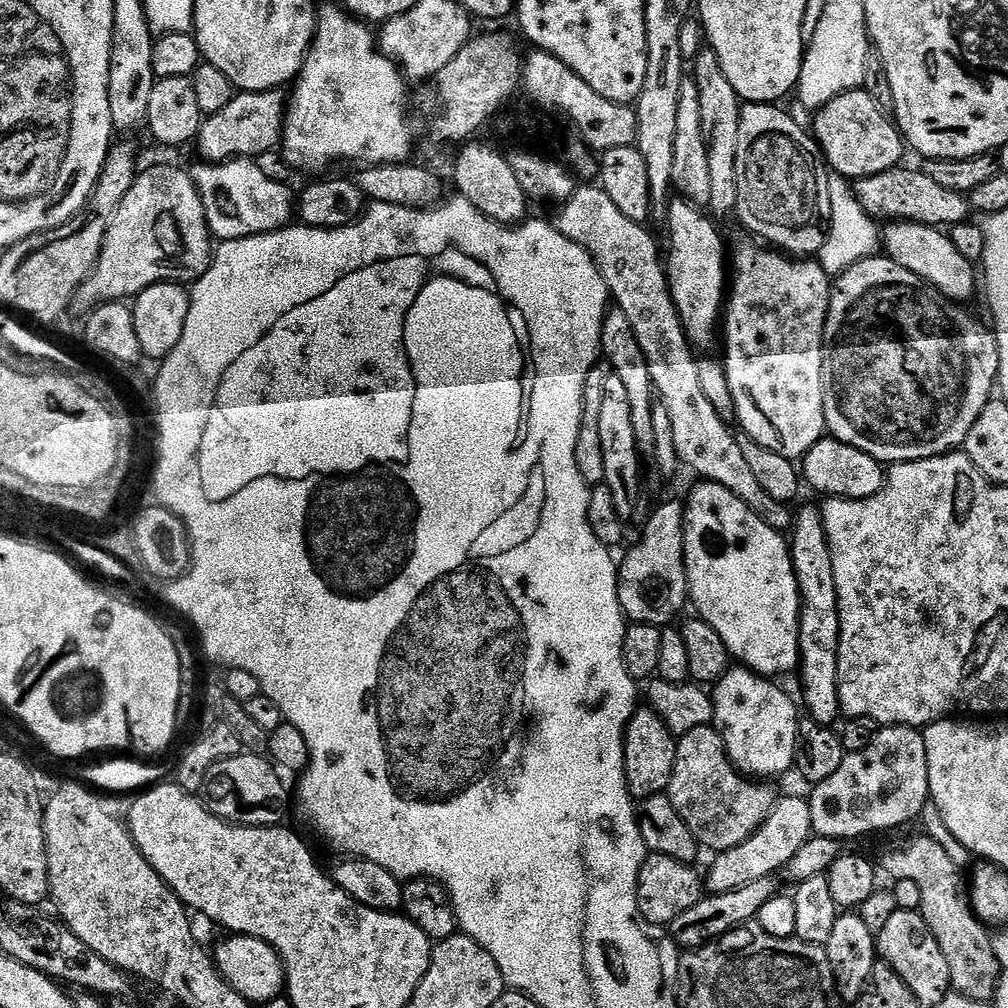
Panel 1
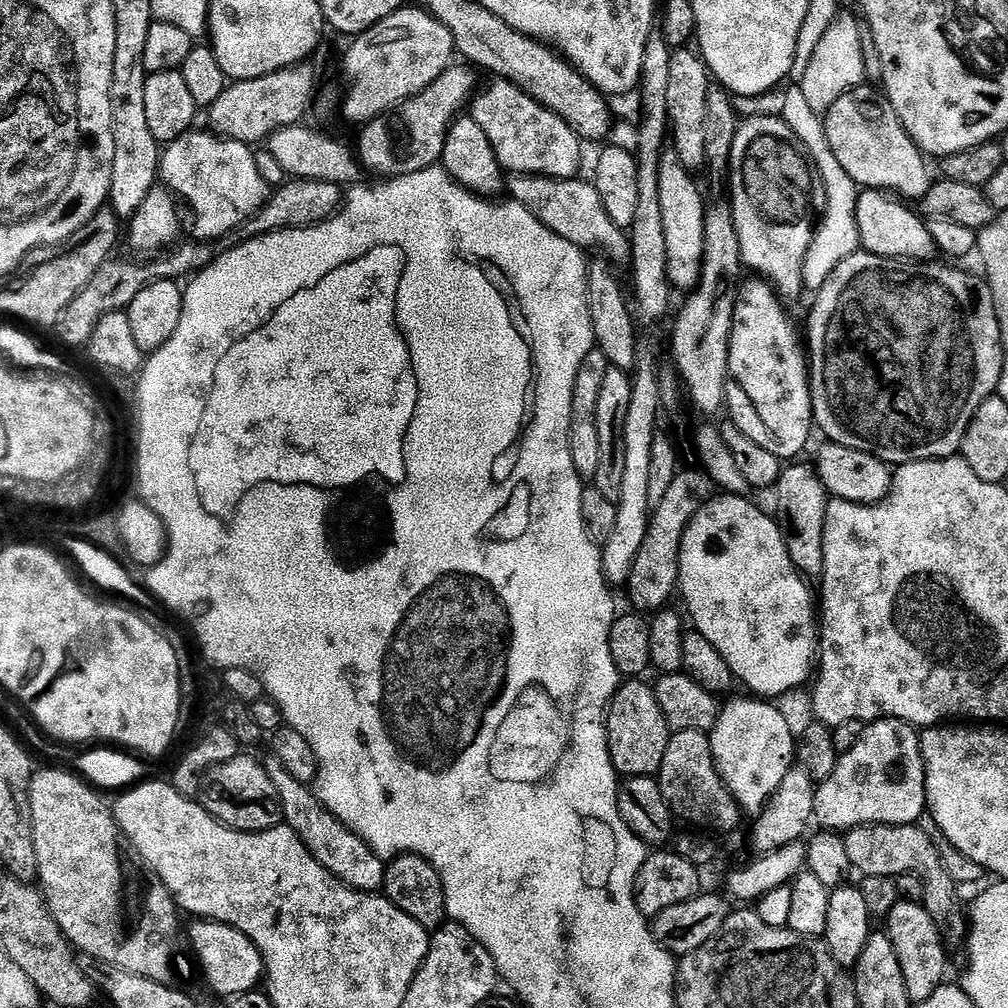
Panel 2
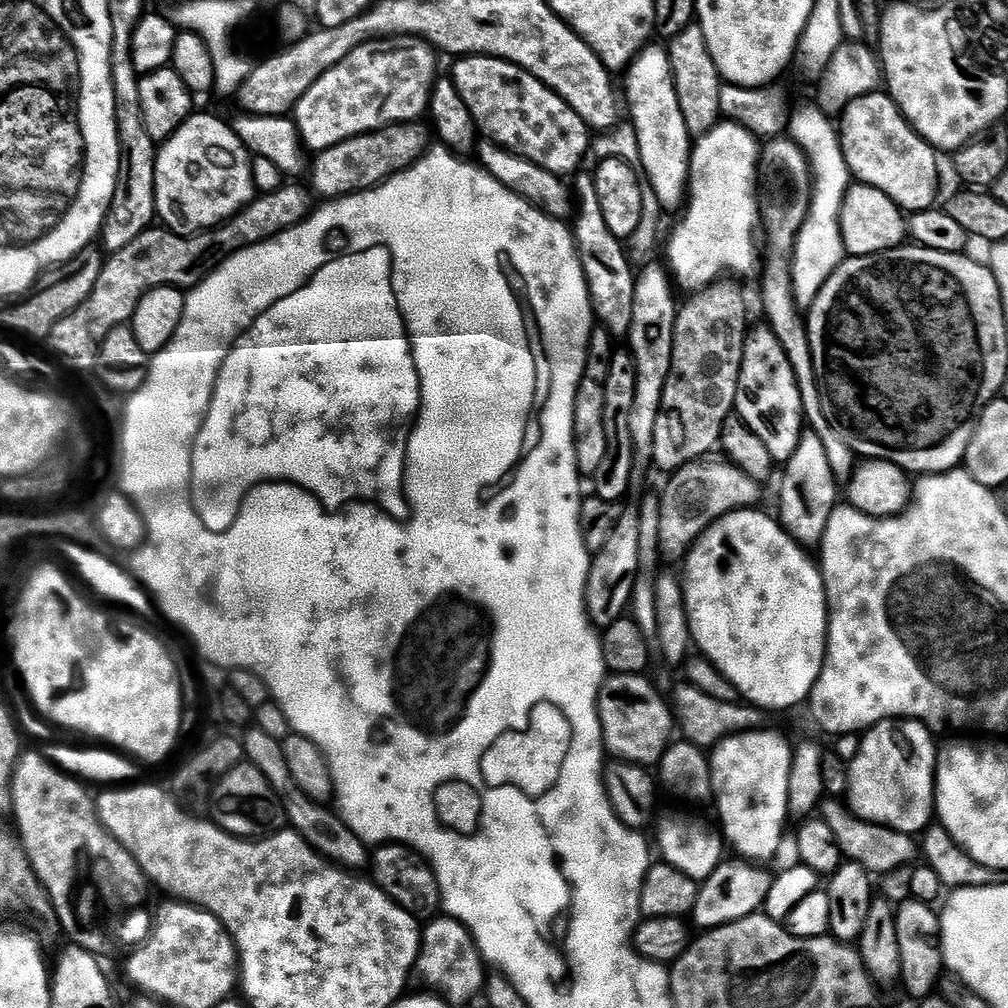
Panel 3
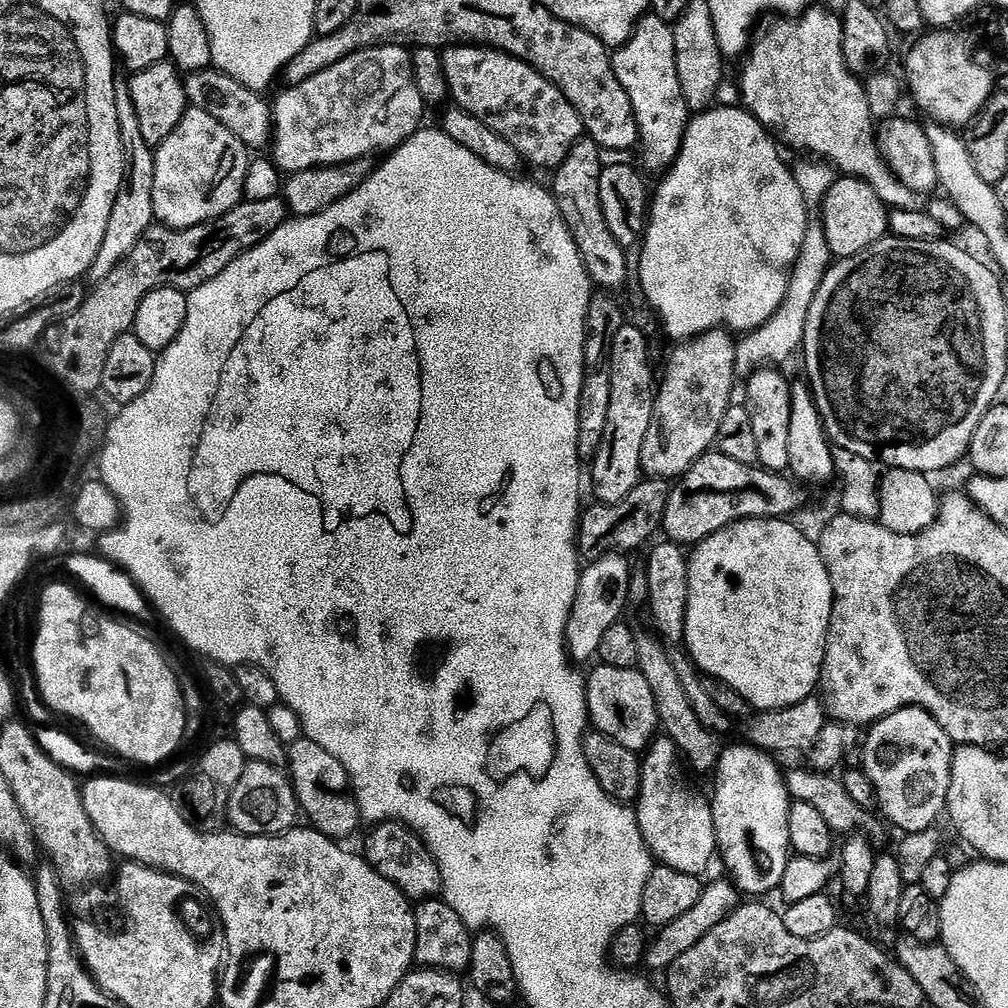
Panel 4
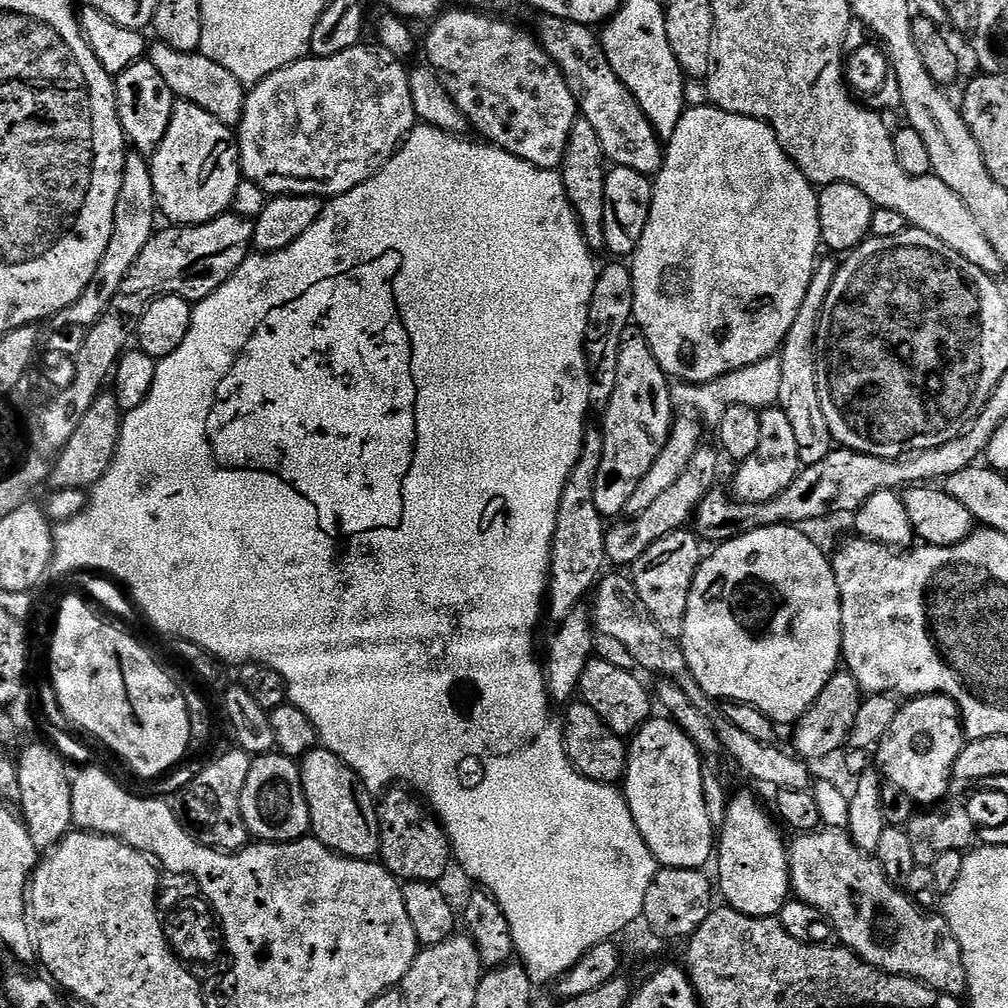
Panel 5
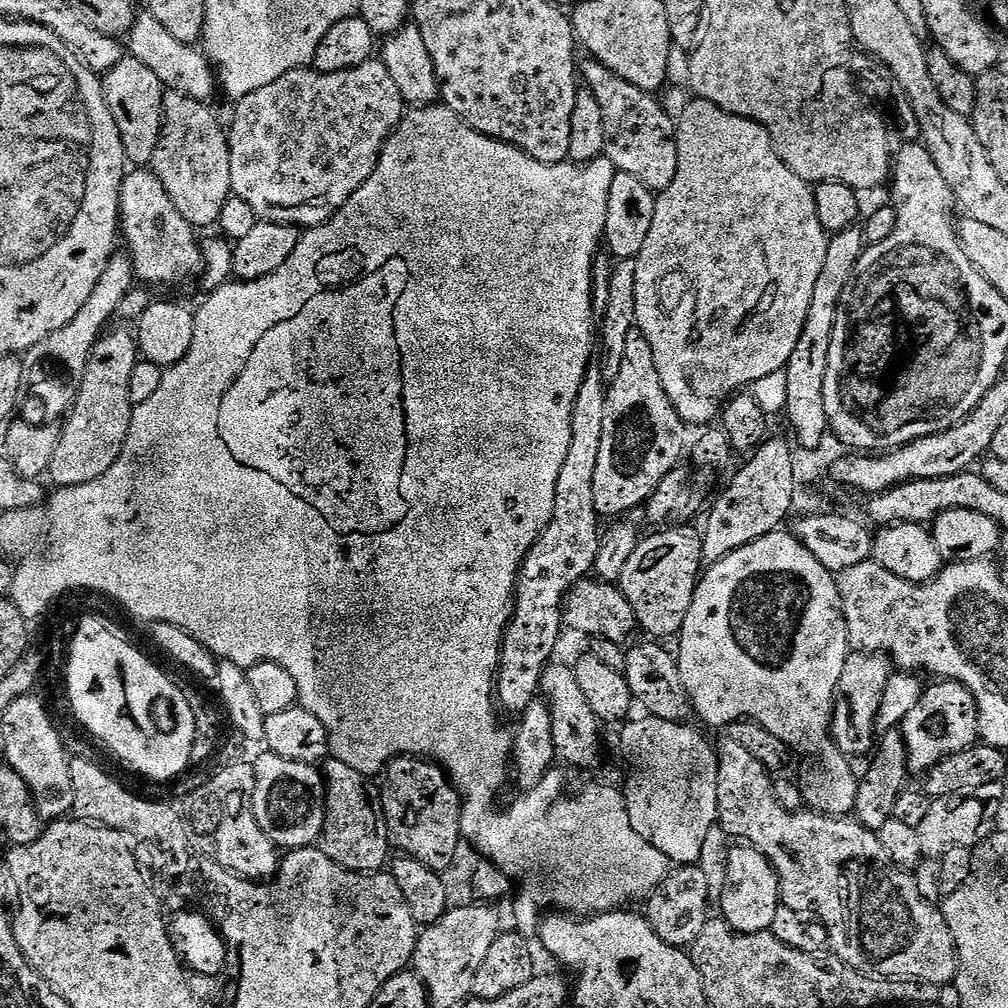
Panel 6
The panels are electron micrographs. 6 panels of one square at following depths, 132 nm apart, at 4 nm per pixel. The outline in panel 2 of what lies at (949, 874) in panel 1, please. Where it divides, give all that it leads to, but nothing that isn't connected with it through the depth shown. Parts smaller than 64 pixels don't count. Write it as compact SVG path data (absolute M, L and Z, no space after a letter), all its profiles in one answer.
M864 824L861 828L850 828L843 833L846 854L850 854L850 862L855 871L860 871L861 877L865 876L901 876L902 874L918 874L922 878L926 889L924 895L924 908L934 917L939 917L940 912L956 913L960 908L958 896L959 887L952 880L952 873L946 867L946 860L940 857L936 844L916 824Z

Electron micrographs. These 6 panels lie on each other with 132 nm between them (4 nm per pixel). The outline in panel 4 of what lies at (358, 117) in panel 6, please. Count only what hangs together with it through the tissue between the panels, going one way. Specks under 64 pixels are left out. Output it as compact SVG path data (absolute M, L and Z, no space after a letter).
M391 44L381 48L367 48L334 62L326 70L306 78L306 82L285 87L272 110L272 139L270 159L281 173L306 172L311 168L335 168L343 164L363 161L363 156L375 152L391 154L420 131L426 105L414 82L412 54L407 47Z

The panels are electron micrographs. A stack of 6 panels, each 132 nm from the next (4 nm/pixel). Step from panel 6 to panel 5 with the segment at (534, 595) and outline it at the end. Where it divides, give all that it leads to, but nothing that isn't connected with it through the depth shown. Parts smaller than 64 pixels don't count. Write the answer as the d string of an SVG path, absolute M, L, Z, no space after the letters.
M589 427L584 434L584 445L580 451L578 462L574 470L570 470L570 478L562 490L562 502L558 504L558 522L554 526L552 539L552 561L548 567L548 595L546 597L546 612L553 616L556 622L562 621L573 610L585 603L584 595L591 593L605 575L606 569L606 517L598 510L594 503L594 486L598 482L598 466L602 466L602 446L604 434L599 427Z

